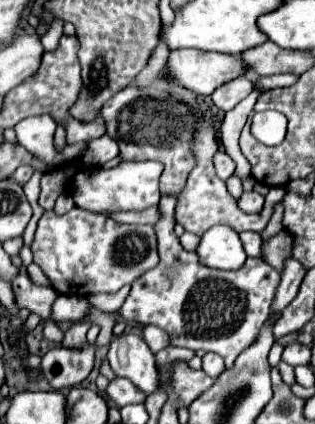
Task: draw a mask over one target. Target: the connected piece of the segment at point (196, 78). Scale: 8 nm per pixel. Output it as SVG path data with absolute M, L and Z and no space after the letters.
M173 50L167 58L167 70L179 84L197 94L209 96L219 84L247 74L247 64L237 54L203 52L203 50Z

